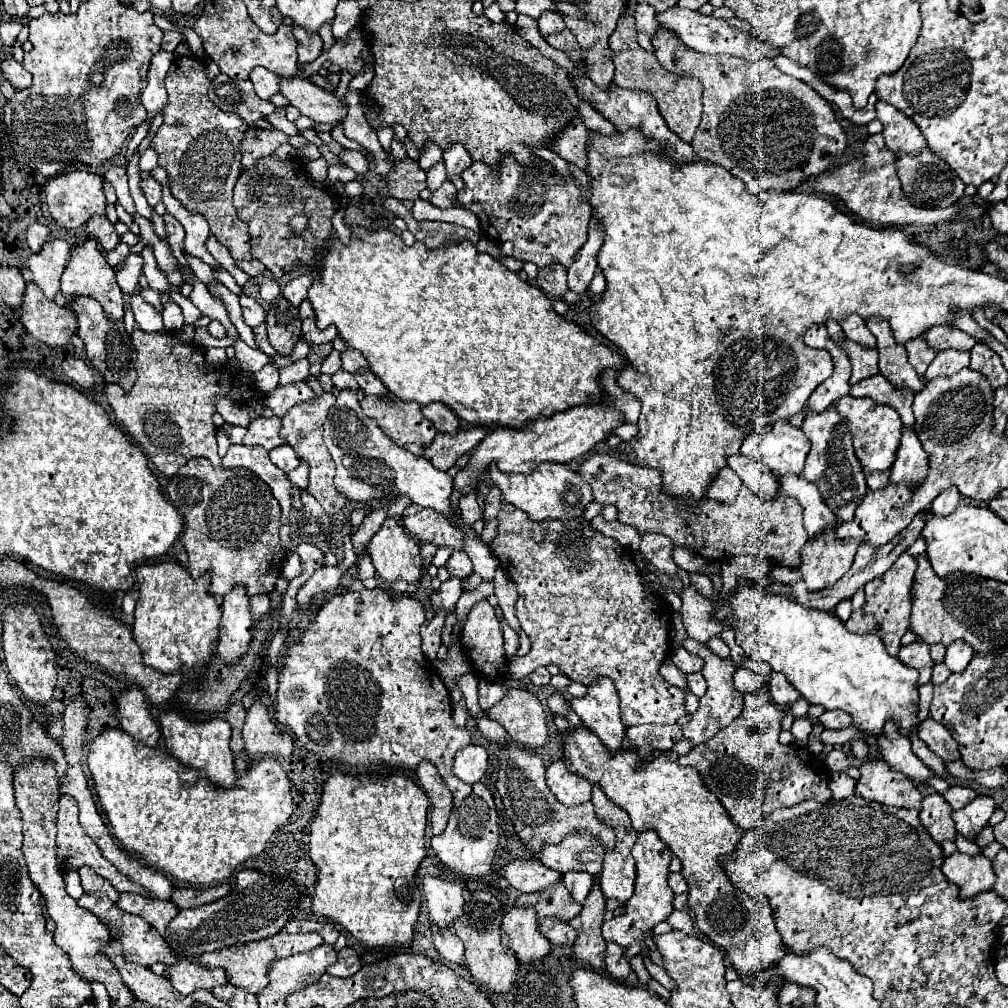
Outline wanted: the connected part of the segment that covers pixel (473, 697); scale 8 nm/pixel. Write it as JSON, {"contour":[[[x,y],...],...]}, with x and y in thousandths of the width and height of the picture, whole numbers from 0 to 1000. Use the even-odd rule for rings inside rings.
{"contour":[[[463,668],[457,674],[453,674],[453,682],[459,686],[459,693],[465,709],[473,713],[477,707],[477,701],[473,697],[473,674],[467,668]]]}

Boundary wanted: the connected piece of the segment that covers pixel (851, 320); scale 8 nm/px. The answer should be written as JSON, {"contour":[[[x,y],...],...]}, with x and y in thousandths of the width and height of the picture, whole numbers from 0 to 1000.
{"contour":[[[840,313],[834,318],[834,324],[836,324],[836,330],[840,336],[854,340],[854,342],[860,342],[860,344],[868,344],[868,336],[852,313]]]}

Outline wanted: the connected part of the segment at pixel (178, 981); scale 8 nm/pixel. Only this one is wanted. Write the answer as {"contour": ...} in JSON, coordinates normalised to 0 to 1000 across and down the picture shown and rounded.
{"contour":[[[186,951],[176,953],[172,959],[166,959],[166,971],[180,987],[188,987],[193,981],[209,981],[225,975],[221,961],[201,961],[197,957],[188,955]]]}

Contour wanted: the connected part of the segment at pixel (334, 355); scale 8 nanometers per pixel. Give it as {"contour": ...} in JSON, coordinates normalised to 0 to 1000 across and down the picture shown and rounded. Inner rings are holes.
{"contour":[[[330,346],[330,348],[324,352],[324,356],[320,358],[320,362],[318,362],[318,370],[330,372],[330,370],[336,368],[336,366],[338,366],[338,350]]]}

